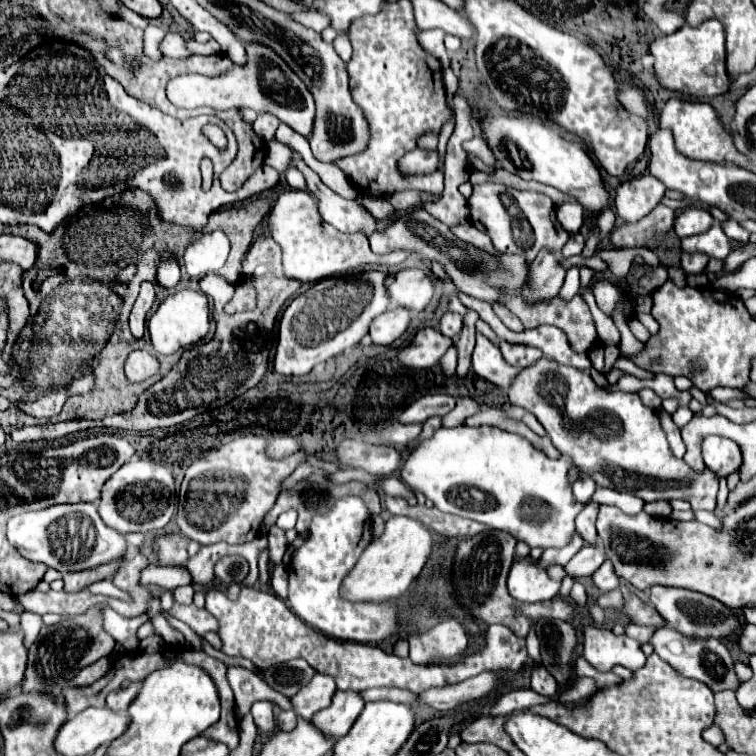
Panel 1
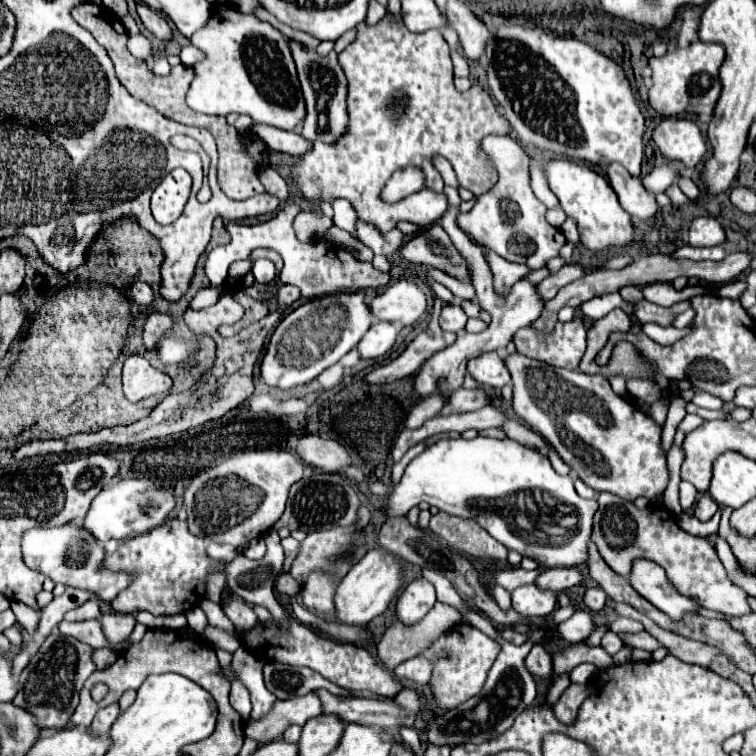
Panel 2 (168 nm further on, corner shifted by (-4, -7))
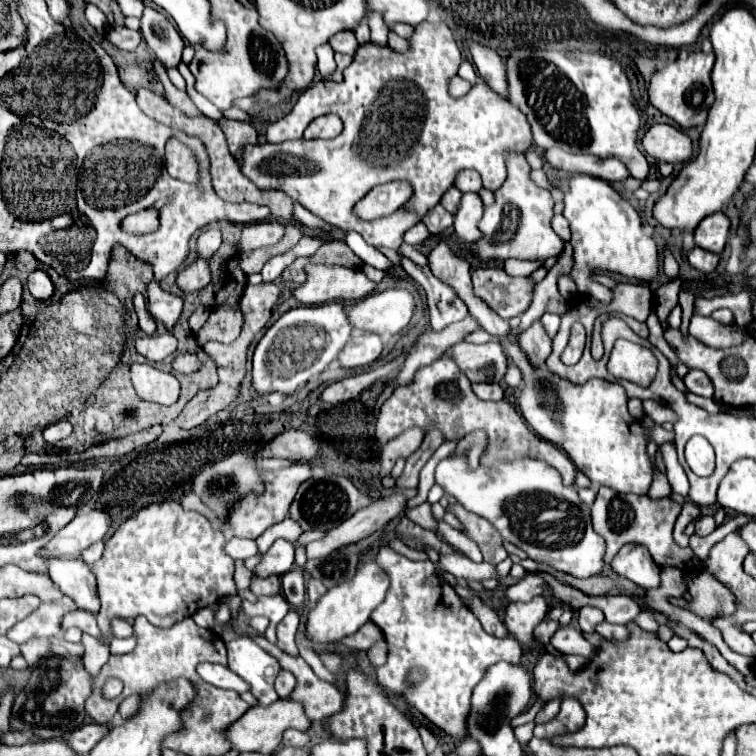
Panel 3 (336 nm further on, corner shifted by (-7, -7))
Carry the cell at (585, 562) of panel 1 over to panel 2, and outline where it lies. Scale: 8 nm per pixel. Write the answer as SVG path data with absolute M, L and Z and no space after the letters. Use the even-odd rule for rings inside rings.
M575 566L575 568L553 568L553 570L547 570L535 582L537 582L539 588L549 588L553 592L559 592L559 590L569 590L569 588L581 584L583 578L585 578L583 566Z

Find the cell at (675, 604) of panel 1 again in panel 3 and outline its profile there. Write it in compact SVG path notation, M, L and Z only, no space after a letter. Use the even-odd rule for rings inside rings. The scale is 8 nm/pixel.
M624 546L610 566L618 576L632 580L634 584L652 590L660 584L660 568L652 562L652 556L644 546Z

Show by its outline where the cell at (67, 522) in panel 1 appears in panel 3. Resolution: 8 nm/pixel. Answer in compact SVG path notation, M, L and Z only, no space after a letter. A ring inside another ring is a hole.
M48 560L48 570L52 582L70 596L78 608L98 614L100 600L96 594L96 578L88 564L78 560Z

